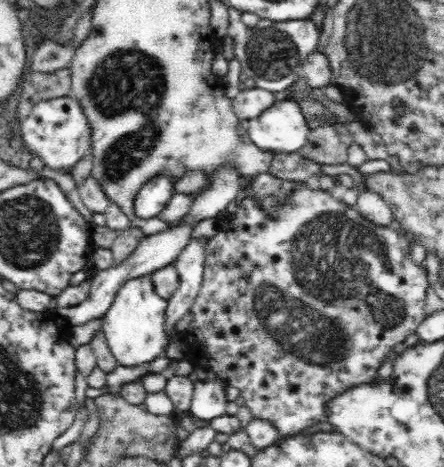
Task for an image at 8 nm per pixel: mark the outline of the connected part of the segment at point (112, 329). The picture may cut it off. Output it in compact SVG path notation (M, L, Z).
M150 274L128 279L117 290L112 306L102 318L103 334L116 366L141 367L164 357L170 338L166 330L166 299L156 294Z

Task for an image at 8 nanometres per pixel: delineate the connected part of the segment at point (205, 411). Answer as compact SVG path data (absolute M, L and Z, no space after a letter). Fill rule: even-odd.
M219 378L217 382L196 382L191 402L191 416L201 424L225 414L227 383Z

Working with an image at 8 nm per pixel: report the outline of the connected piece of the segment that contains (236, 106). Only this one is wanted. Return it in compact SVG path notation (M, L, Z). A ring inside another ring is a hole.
M247 84L242 86L240 92L232 99L232 104L236 116L243 123L247 123L276 101L273 92Z

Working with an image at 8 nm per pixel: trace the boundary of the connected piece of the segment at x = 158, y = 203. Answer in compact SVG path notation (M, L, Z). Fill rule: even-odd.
M156 174L138 191L134 201L137 218L154 218L162 212L175 193L178 177Z

